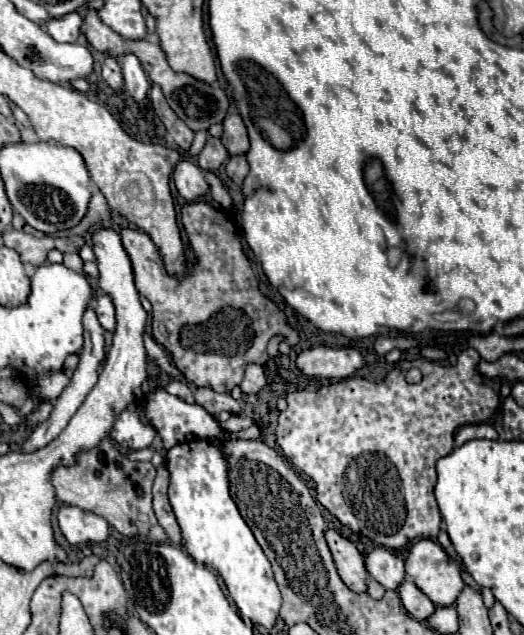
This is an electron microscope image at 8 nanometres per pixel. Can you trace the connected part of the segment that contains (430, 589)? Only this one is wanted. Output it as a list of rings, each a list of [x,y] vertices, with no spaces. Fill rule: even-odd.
[[[418,540],[412,544],[406,556],[406,574],[414,580],[414,584],[436,604],[436,606],[452,606],[458,598],[458,594],[464,588],[464,582],[460,578],[460,564],[452,560],[438,542],[434,540]]]

